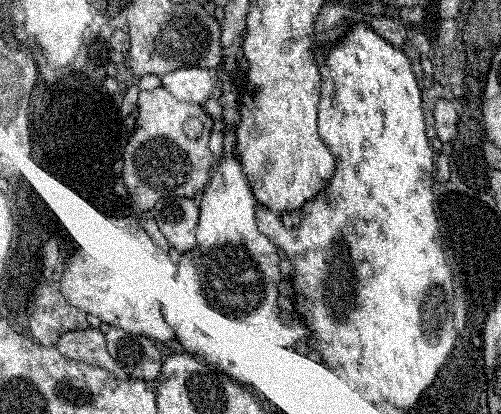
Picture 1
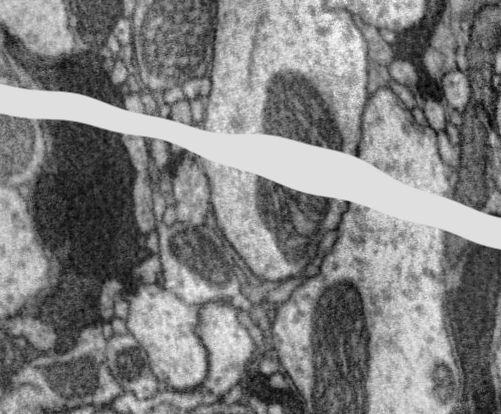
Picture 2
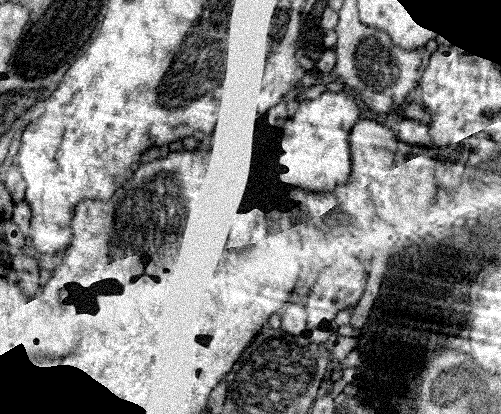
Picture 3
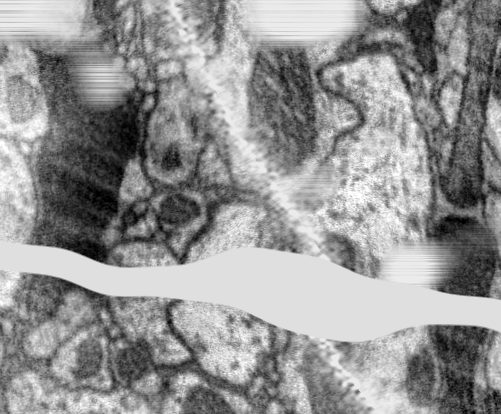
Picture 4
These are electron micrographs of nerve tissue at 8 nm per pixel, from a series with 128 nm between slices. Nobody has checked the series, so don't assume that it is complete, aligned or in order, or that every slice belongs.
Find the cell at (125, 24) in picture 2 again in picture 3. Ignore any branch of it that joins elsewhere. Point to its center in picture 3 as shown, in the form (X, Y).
(322, 409)

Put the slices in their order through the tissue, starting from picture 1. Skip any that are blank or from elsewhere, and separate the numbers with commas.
1, 4, 3, 2

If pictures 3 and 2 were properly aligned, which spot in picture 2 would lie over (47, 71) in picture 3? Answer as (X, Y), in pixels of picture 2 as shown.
(457, 259)

